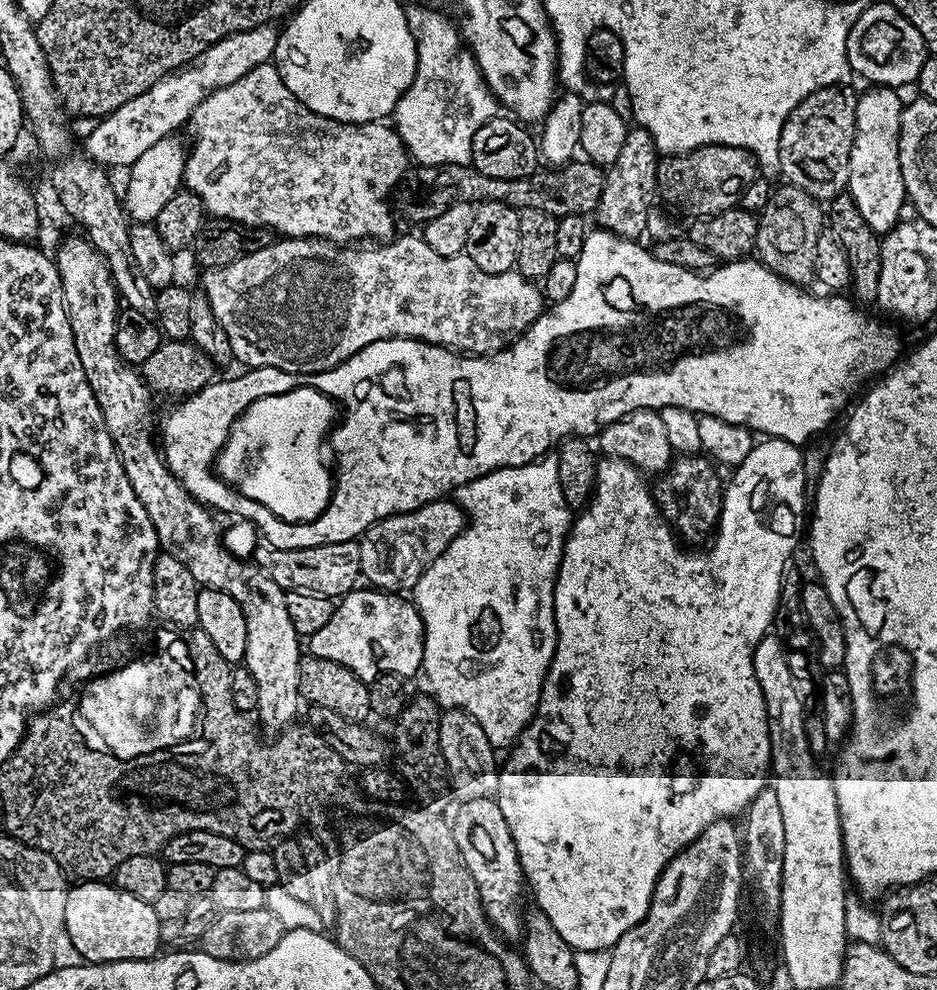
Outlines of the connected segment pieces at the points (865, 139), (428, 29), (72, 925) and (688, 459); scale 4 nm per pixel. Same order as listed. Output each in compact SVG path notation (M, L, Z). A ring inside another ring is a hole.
M872 86L869 92L860 92L856 101L856 133L854 134L854 146L850 150L850 162L848 163L848 187L847 195L858 206L862 218L874 229L877 234L887 234L897 227L901 219L900 211L906 208L906 193L902 182L902 170L898 158L898 142L900 141L900 119L904 113L905 105L900 104L901 93L895 88Z
M432 8L407 9L408 25L416 39L416 73L396 103L394 127L413 161L420 166L471 164L474 134L498 112L498 101L476 64L476 57L466 47L455 23Z
M80 882L69 887L64 915L64 932L72 939L77 957L88 962L111 962L113 960L150 960L161 951L162 920L153 905L139 900L108 882ZM87 900L100 904L87 916L80 907Z
M680 454L657 479L660 481L657 482L656 488L654 484L654 495L661 514L672 525L677 537L689 545L703 545L700 543L704 539L707 541L720 523L726 484L723 479L720 481L716 471L717 465L707 455Z

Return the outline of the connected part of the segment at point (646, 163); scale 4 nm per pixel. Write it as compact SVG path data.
M639 126L631 127L623 143L621 153L605 173L602 196L596 207L594 218L601 229L626 240L641 239L646 233L649 214L653 211L657 193L657 166L660 154L652 135Z

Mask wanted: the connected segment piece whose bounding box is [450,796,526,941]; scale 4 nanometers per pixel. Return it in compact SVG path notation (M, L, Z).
M491 796L465 800L459 806L461 808L457 810L456 817L451 817L450 820L454 842L458 842L458 851L462 853L478 886L488 923L501 937L519 941L522 936L522 912L519 907L516 909L516 903L519 902L520 895L526 892L526 881L524 871L520 869L518 850L514 846L510 826L506 826L506 818L502 818L502 810Z

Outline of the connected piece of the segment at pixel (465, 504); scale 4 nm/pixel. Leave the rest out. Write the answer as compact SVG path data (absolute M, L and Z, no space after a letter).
M548 454L535 460L533 464L518 466L517 468L499 468L476 480L466 482L462 487L455 489L455 499L467 516L467 524L458 538L450 542L450 546L431 564L422 574L422 578L411 589L410 596L424 623L424 662L423 675L428 675L428 684L431 695L441 709L460 708L469 712L482 726L482 734L490 738L493 748L507 749L516 743L516 739L524 733L540 701L540 691L548 673L550 662L554 658L556 649L556 619L554 618L554 590L556 589L556 572L560 569L560 559L564 553L564 542L570 531L570 509L562 498L562 486L558 482L558 462L555 455Z

